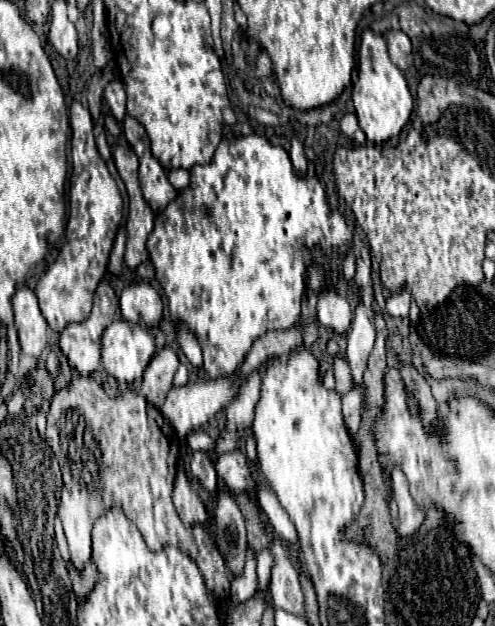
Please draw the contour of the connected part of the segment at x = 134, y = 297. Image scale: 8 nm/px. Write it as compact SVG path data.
M139 282L125 286L119 296L119 310L123 320L155 328L163 316L163 300L149 282Z

